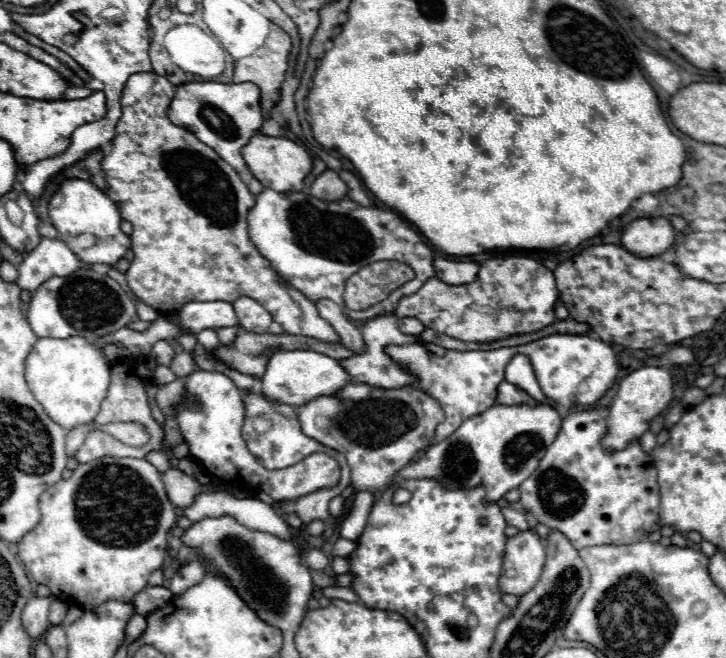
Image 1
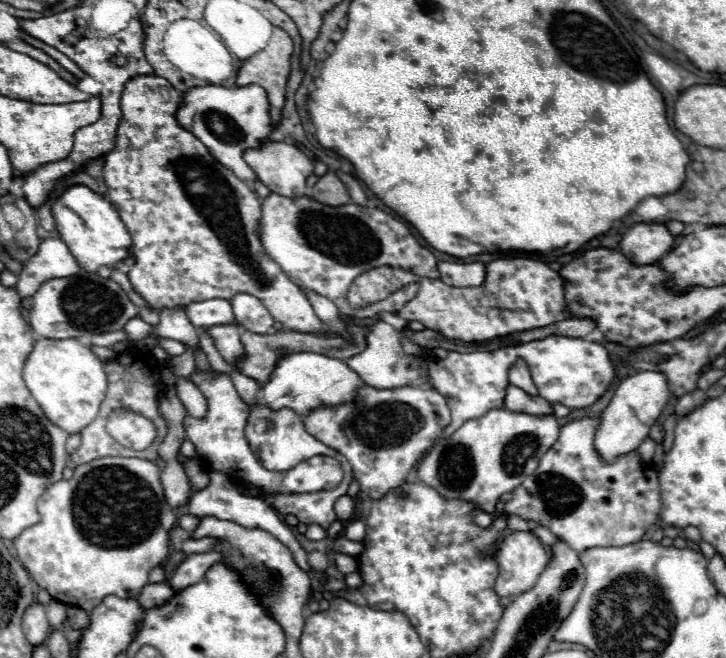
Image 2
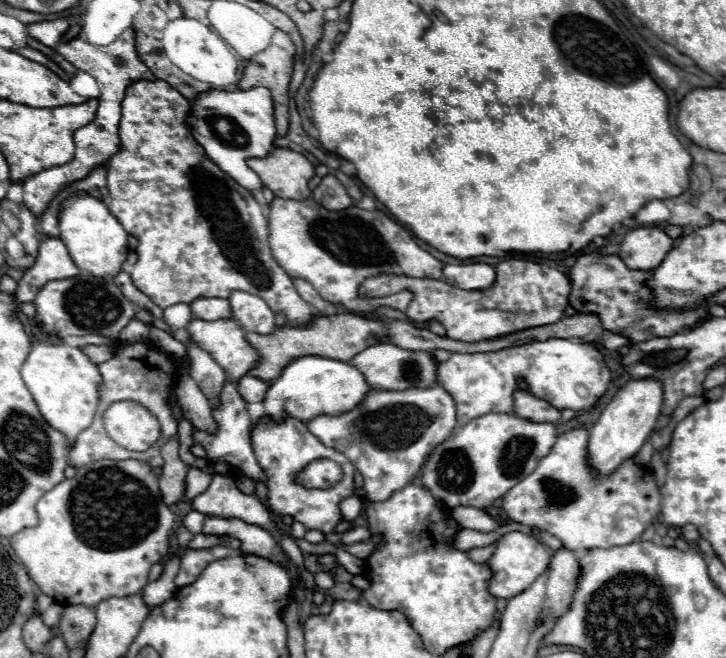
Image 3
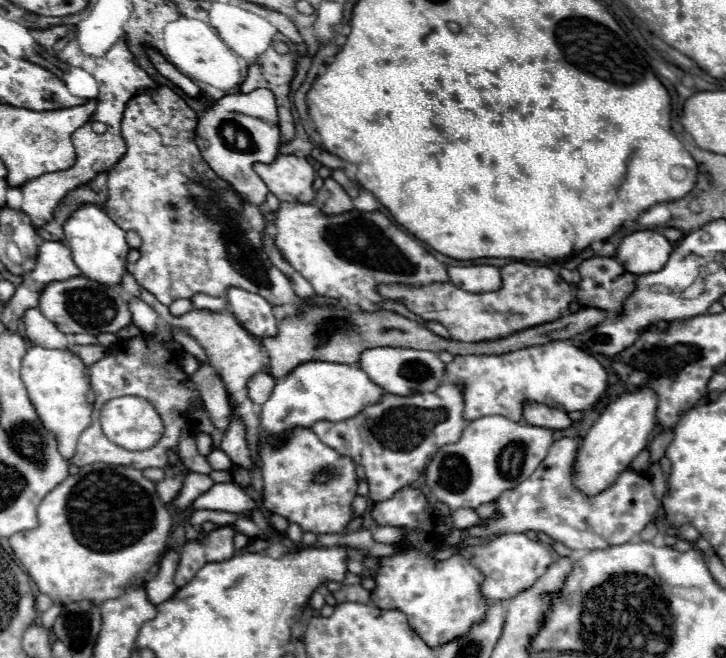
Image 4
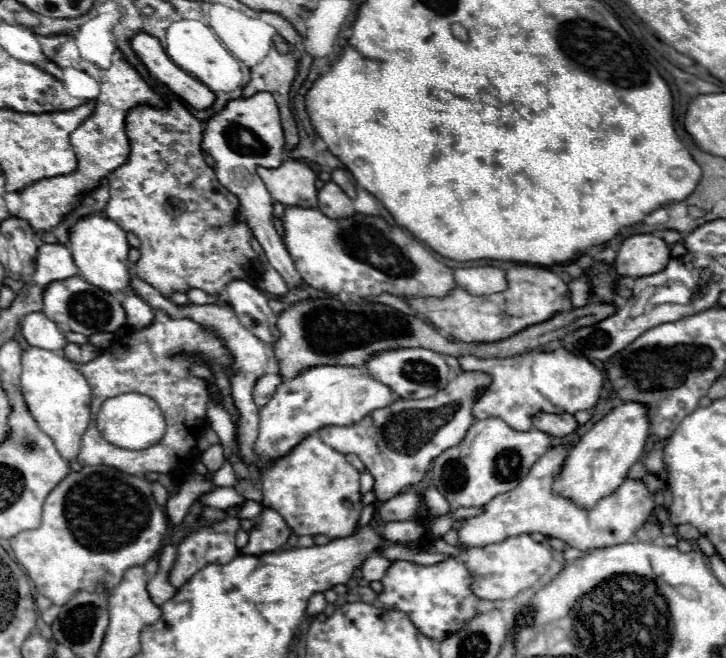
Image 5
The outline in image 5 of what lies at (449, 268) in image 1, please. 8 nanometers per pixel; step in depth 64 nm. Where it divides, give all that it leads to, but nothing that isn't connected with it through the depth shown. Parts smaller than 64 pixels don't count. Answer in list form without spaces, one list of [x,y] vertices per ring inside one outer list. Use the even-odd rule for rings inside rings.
[[[476,266],[476,268],[458,268],[454,270],[454,278],[458,288],[464,288],[466,292],[474,296],[484,294],[496,294],[508,288],[506,272],[494,266]]]

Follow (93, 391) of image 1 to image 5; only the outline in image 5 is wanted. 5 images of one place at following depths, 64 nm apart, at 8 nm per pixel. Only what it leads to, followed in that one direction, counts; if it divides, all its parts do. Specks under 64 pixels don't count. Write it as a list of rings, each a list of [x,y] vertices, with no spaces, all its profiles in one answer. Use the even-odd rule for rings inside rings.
[[[28,348],[26,352],[22,352],[20,388],[24,402],[40,430],[52,438],[62,458],[74,460],[80,452],[80,440],[90,422],[90,398],[92,398],[90,386],[86,378],[78,372],[78,366],[50,350]]]

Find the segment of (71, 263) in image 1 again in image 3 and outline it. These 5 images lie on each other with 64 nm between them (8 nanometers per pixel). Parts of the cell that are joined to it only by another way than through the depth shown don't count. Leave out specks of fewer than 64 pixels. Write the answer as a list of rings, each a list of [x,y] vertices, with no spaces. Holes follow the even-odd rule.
[[[44,238],[34,266],[28,268],[22,280],[18,282],[18,288],[14,294],[16,304],[20,306],[24,302],[34,302],[36,292],[40,292],[40,288],[50,280],[72,278],[78,274],[80,270],[72,262],[66,244],[60,238]]]

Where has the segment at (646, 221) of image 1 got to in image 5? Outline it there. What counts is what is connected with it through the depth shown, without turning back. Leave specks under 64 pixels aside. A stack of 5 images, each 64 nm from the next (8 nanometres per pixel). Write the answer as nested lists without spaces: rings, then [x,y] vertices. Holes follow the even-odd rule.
[[[636,234],[622,242],[614,270],[622,278],[640,278],[662,272],[670,260],[670,246],[654,234]]]

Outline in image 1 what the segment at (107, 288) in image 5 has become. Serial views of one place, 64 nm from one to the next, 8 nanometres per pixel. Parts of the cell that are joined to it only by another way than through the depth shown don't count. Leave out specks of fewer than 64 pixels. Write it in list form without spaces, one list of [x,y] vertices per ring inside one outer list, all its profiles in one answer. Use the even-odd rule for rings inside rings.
[[[66,180],[60,190],[52,196],[48,204],[50,222],[58,230],[60,240],[68,244],[68,248],[86,264],[108,264],[114,266],[120,258],[126,256],[130,248],[130,236],[126,236],[120,228],[120,212],[116,204],[94,184],[86,180]]]

